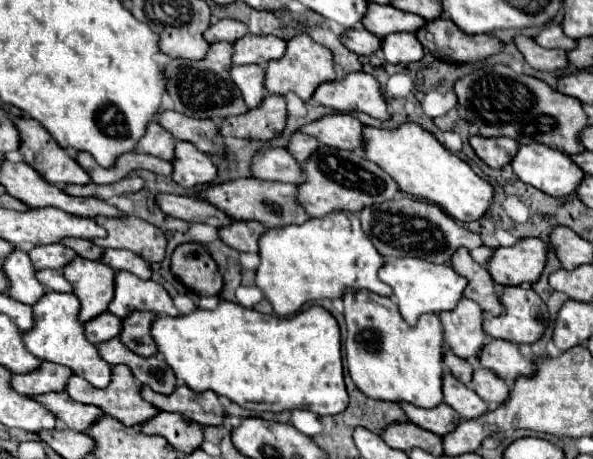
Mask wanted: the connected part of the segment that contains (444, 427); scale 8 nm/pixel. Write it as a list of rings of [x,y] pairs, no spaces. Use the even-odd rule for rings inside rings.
[[[401,404],[401,408],[405,410],[407,418],[419,426],[425,428],[437,436],[447,436],[449,432],[453,432],[457,428],[457,420],[461,420],[457,416],[457,412],[453,412],[453,408],[449,408],[447,404],[439,404],[437,408],[431,410],[423,410],[423,408],[413,408],[413,404]]]

